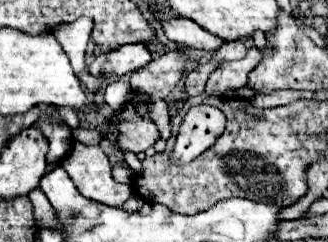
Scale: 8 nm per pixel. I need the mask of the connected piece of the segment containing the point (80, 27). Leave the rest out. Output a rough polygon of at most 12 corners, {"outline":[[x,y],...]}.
{"outline":[[93,20],[57,24],[53,36],[69,56],[77,78],[97,92],[101,80],[85,72]]}

